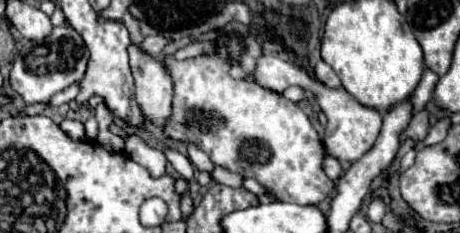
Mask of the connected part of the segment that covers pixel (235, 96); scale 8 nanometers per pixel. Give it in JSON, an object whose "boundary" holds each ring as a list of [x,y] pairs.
{"boundary":[[[223,35],[215,41],[215,51],[209,55],[197,55],[189,59],[175,59],[173,55],[165,55],[165,67],[173,79],[173,105],[171,117],[165,121],[163,131],[173,139],[187,145],[197,145],[201,151],[209,155],[215,165],[221,165],[229,171],[235,171],[243,177],[253,177],[261,185],[265,185],[271,195],[279,201],[291,201],[299,205],[317,205],[329,197],[335,189],[335,183],[323,171],[325,147],[313,129],[309,117],[303,109],[287,101],[281,93],[269,91],[261,85],[235,81],[229,75],[229,69],[237,65],[243,57],[243,37]]]}

